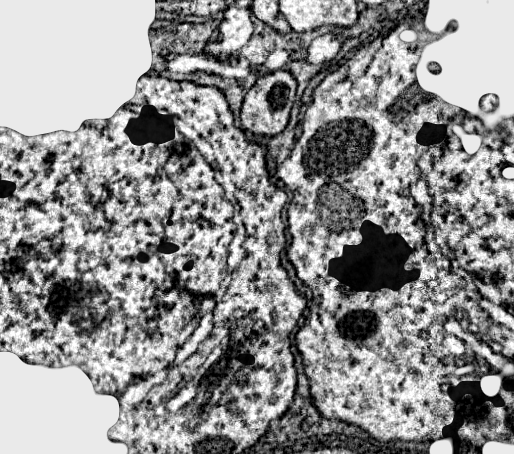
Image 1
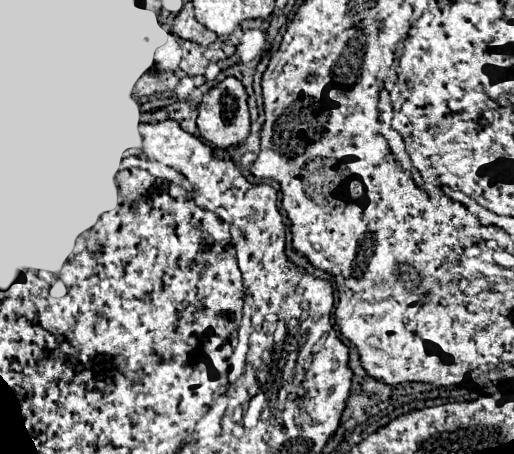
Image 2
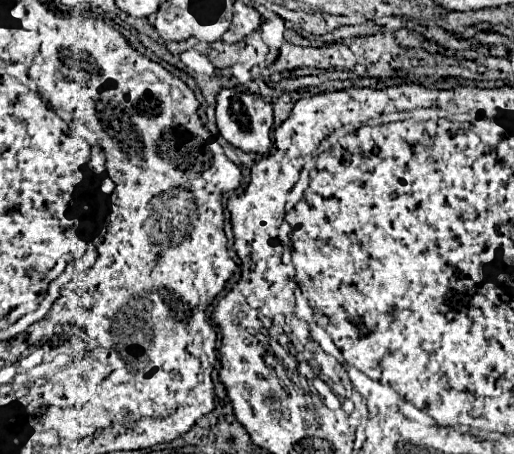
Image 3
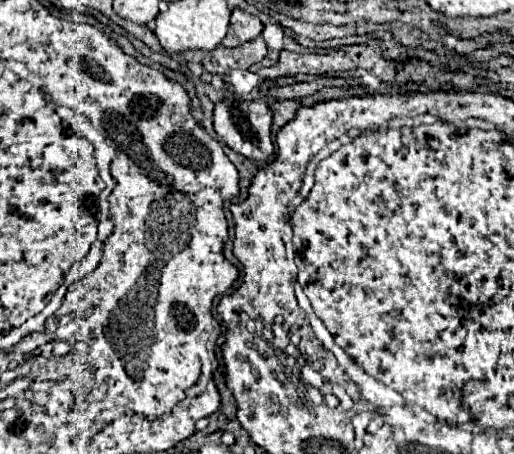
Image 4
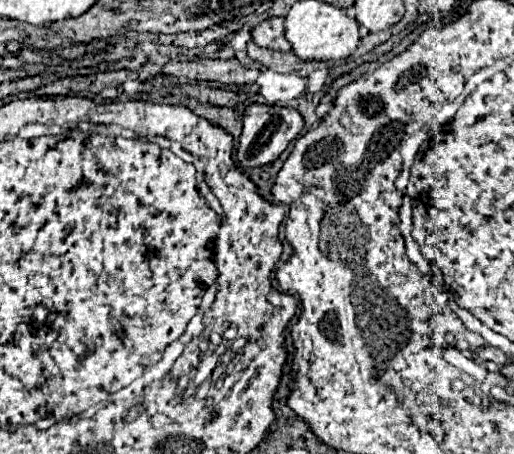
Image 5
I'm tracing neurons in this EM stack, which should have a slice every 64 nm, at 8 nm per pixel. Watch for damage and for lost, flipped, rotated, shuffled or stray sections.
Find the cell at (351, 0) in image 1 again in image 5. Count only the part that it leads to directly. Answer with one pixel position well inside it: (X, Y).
(318, 32)

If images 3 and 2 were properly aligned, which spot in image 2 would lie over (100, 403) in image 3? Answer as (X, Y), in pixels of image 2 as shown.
(467, 332)

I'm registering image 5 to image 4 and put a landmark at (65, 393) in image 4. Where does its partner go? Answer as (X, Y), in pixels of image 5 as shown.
(448, 393)

